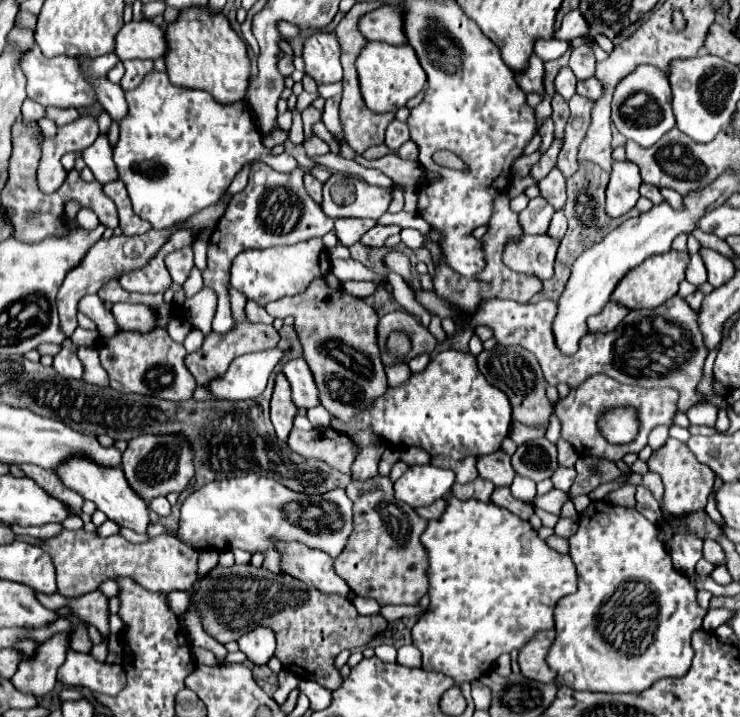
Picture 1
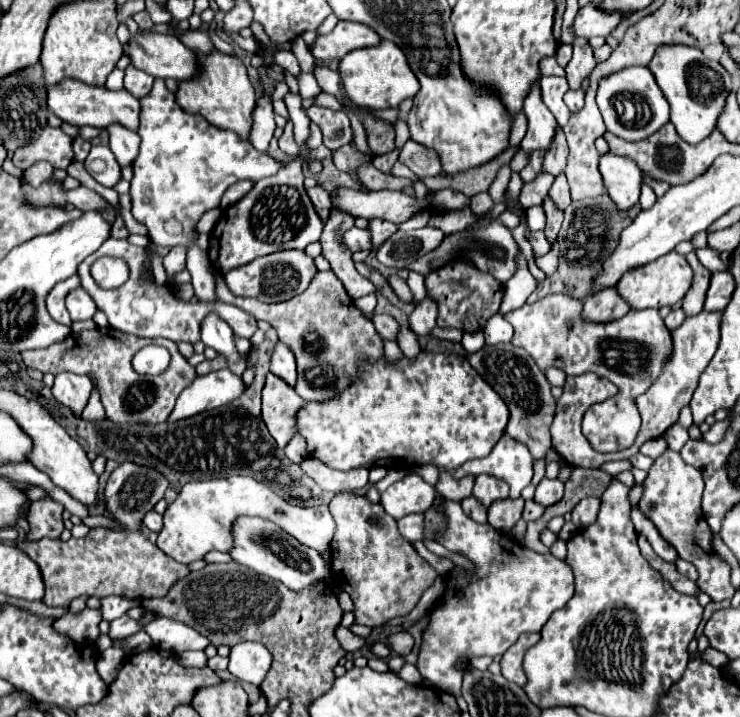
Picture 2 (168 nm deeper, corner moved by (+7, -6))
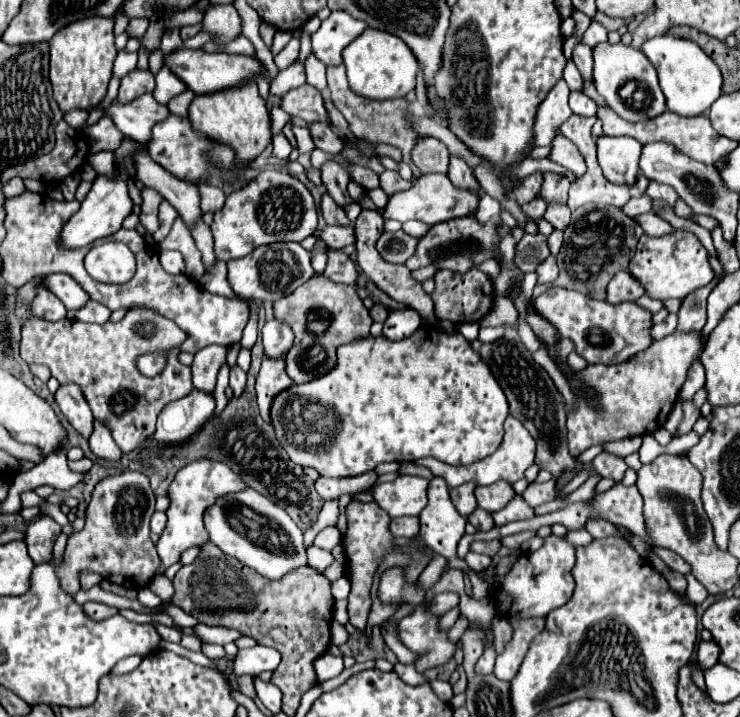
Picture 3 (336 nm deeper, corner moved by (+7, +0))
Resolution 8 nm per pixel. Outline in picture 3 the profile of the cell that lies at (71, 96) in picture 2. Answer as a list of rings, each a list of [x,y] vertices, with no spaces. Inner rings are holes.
[[[144,94],[126,104],[118,102],[116,98],[108,108],[104,108],[104,114],[112,118],[124,136],[146,144],[150,140],[152,126],[166,118],[170,112],[166,106],[158,104],[152,94]]]

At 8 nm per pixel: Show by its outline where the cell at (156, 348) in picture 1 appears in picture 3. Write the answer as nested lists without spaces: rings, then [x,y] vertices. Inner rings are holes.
[[[142,308],[128,310],[126,316],[116,324],[114,322],[86,324],[68,318],[48,322],[34,318],[22,326],[20,356],[26,364],[46,364],[60,384],[66,382],[80,384],[94,418],[102,420],[110,428],[112,438],[122,448],[122,452],[130,452],[146,436],[154,434],[158,412],[168,402],[178,400],[192,390],[190,368],[184,366],[178,360],[178,352],[174,352],[174,346],[178,346],[184,338],[186,338],[184,332],[172,320],[166,320],[164,316]],[[140,322],[152,322],[154,332],[150,336],[140,336],[136,332],[136,326]],[[158,346],[168,346],[172,350],[168,356],[168,364],[162,374],[146,378],[136,370],[134,360],[144,352],[156,350]],[[150,388],[160,390],[160,396],[156,400],[146,398],[146,392]]]

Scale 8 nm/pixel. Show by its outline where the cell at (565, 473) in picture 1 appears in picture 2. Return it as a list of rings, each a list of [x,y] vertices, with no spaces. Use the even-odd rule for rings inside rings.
[[[544,478],[538,486],[536,486],[536,492],[534,492],[534,502],[542,504],[542,506],[552,506],[556,504],[564,494],[564,484],[554,478],[554,480],[548,480]]]

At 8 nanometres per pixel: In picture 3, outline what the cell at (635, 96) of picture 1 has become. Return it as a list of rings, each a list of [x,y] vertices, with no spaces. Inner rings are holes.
[[[598,44],[594,48],[594,86],[598,94],[606,100],[608,108],[612,108],[622,120],[640,122],[660,116],[666,110],[664,94],[660,92],[656,70],[650,60],[640,52],[624,44]]]

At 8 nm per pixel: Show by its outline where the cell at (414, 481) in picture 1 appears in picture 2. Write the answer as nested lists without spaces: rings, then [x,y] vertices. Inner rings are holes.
[[[418,474],[404,476],[396,484],[392,484],[386,492],[382,492],[380,504],[392,518],[402,518],[408,514],[418,514],[430,508],[434,502],[436,490],[426,484]]]

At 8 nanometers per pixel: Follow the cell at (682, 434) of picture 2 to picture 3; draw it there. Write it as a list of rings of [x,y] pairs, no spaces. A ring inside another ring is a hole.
[[[676,402],[676,404],[674,404],[674,408],[672,408],[672,412],[670,412],[670,416],[668,416],[668,420],[666,420],[666,424],[664,424],[664,428],[674,436],[674,434],[678,432],[678,426],[680,426],[682,418],[684,418],[682,404],[680,404],[680,402]]]

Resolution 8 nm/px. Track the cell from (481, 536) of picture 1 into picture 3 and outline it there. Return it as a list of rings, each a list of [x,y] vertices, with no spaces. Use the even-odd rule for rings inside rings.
[[[548,536],[546,544],[540,550],[522,554],[500,584],[500,592],[512,596],[510,610],[506,612],[508,622],[544,618],[550,610],[560,608],[574,592],[574,576],[572,576],[574,560],[576,560],[574,546],[558,536]]]

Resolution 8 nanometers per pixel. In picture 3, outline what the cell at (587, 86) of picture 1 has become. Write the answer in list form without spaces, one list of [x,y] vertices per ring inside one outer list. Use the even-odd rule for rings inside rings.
[[[570,92],[570,108],[574,114],[580,114],[580,116],[596,114],[596,102],[588,98],[584,92]]]

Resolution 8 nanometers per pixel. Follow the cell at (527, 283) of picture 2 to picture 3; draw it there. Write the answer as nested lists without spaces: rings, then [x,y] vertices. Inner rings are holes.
[[[564,80],[556,84],[552,92],[548,92],[536,114],[536,124],[532,128],[536,132],[536,140],[532,140],[532,144],[548,146],[556,134],[556,128],[560,128],[564,120],[568,120],[568,116],[572,114],[568,106],[568,92],[570,90],[564,84]]]

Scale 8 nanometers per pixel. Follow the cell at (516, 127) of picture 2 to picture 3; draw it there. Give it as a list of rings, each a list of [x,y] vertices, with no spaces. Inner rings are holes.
[[[482,194],[476,216],[480,216],[480,220],[482,220],[482,222],[484,222],[484,220],[494,220],[494,216],[498,216],[498,214],[500,214],[500,210],[502,210],[502,208],[500,208],[498,200],[492,200],[492,196]]]

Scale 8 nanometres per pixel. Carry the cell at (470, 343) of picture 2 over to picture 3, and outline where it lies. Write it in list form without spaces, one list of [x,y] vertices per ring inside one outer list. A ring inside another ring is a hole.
[[[480,328],[478,340],[480,340],[480,342],[494,342],[494,340],[498,340],[502,334],[504,334],[502,328]]]

